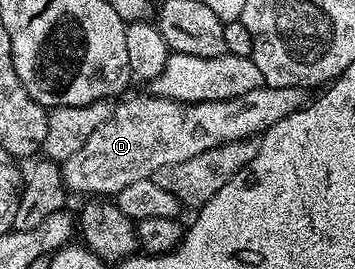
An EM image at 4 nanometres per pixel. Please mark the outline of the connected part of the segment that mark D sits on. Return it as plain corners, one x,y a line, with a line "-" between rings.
262,87
226,101
126,96
120,102
122,105
114,108
107,123
100,125
95,135
71,159
64,161
66,190
89,193
85,195
115,195
131,183
150,180
163,167
195,159
195,155
226,145
228,141
256,138
306,104
305,93
301,87

